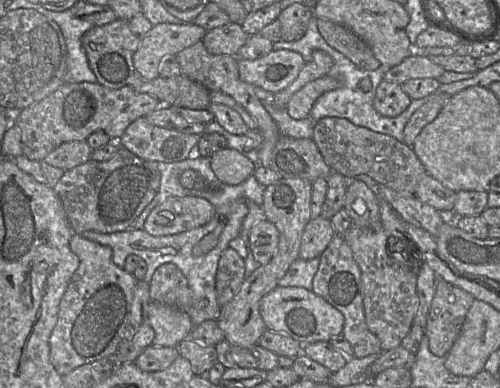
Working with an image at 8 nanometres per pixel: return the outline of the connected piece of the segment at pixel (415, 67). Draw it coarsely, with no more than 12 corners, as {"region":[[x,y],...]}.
{"region":[[414,51],[385,73],[399,85],[410,79],[438,80],[445,71]]}

